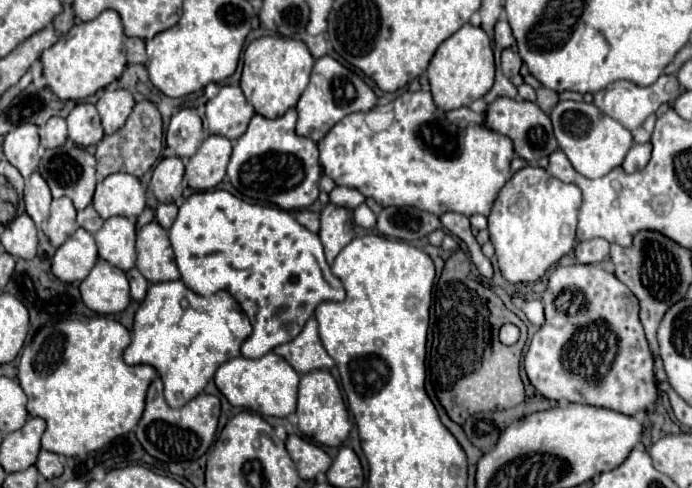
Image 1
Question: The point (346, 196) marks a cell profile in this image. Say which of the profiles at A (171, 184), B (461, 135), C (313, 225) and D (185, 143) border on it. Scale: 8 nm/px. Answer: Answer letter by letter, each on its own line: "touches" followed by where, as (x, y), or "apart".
A: apart
B: touches (354, 188)
C: apart
D: apart

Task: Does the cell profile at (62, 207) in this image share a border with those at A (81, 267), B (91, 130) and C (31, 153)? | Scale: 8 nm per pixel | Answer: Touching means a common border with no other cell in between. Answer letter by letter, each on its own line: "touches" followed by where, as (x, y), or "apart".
A: touches (66, 239)
B: apart
C: apart

